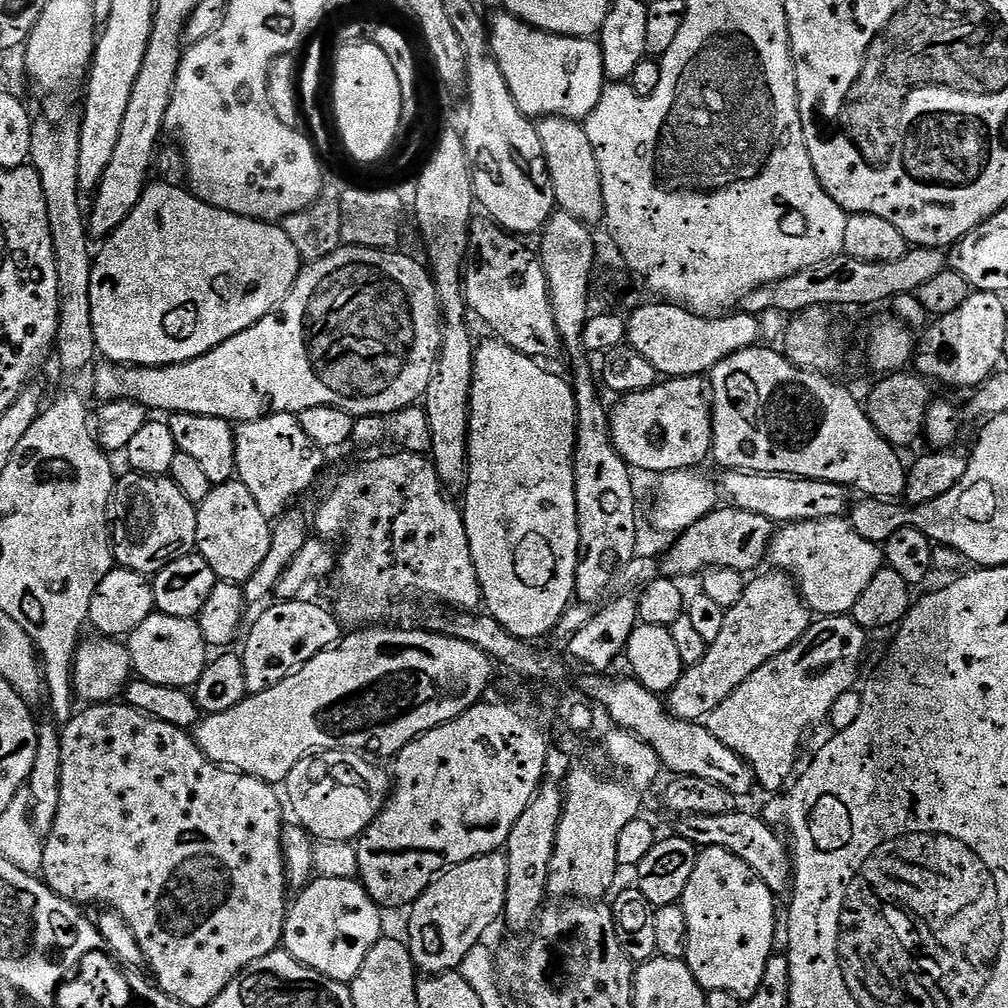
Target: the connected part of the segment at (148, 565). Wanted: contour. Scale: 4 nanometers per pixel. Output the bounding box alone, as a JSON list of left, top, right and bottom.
[110,471,196,574]

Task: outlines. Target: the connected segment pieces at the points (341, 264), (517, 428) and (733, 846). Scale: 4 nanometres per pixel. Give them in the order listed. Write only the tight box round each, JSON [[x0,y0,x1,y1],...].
[[94,246,442,422],[462,338,578,642],[679,810,792,894]]

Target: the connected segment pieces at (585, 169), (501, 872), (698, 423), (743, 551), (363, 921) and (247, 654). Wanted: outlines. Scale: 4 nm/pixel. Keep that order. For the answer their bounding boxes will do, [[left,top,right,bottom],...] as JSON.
[[535,116,604,226],[406,851,508,976],[610,376,712,474],[662,506,774,578],[283,875,385,985],[243,598,342,693]]

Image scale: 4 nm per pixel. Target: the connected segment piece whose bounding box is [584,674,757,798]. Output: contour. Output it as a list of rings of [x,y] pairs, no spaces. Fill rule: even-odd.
[[[588,674],[584,680],[585,694],[593,696],[588,698],[606,710],[617,729],[646,742],[667,771],[669,768],[676,776],[706,778],[722,786],[722,790],[730,790],[730,794],[738,798],[744,798],[751,788],[757,787],[756,775],[751,766],[741,756],[734,754],[730,746],[718,742],[718,738],[714,738],[714,734],[710,734],[703,723],[679,720],[657,693],[646,690],[646,686],[642,686],[635,678],[611,680],[610,677],[608,674]]]

